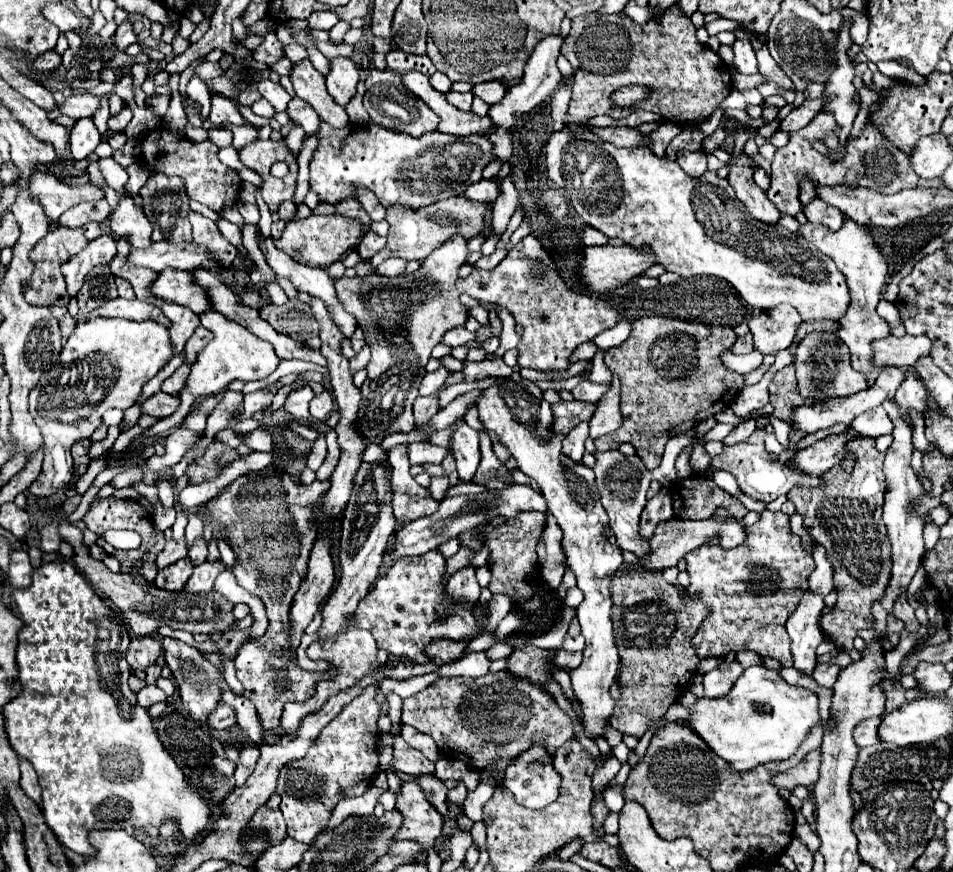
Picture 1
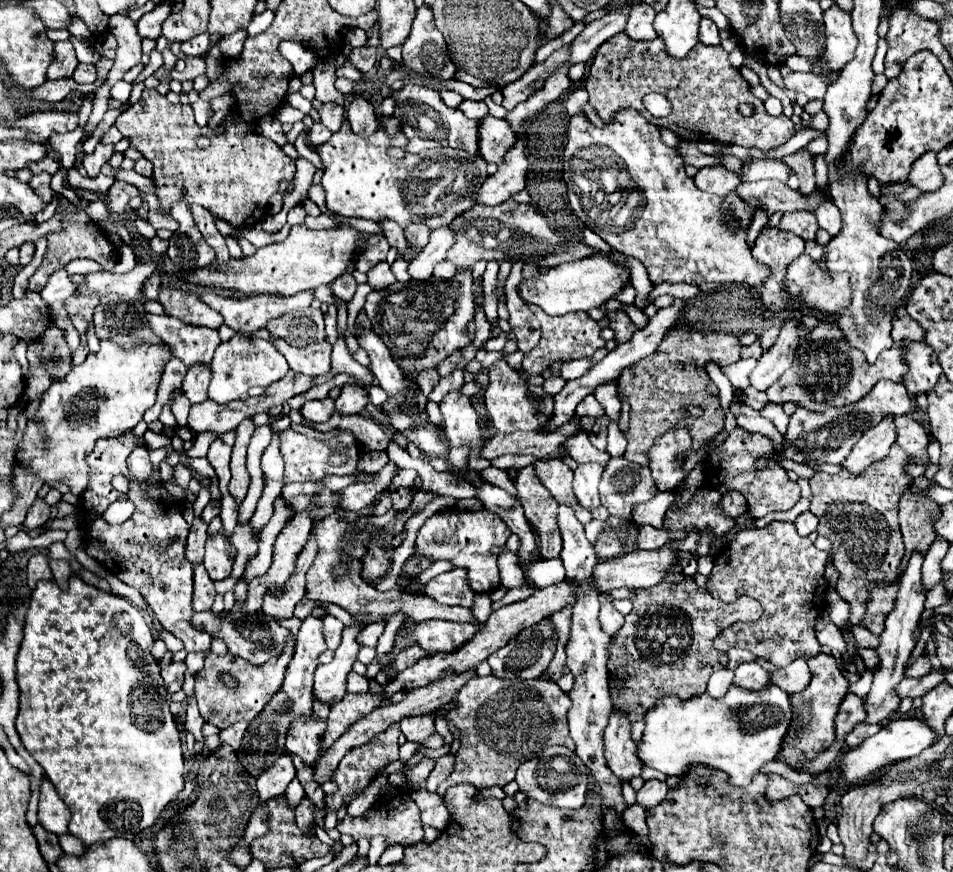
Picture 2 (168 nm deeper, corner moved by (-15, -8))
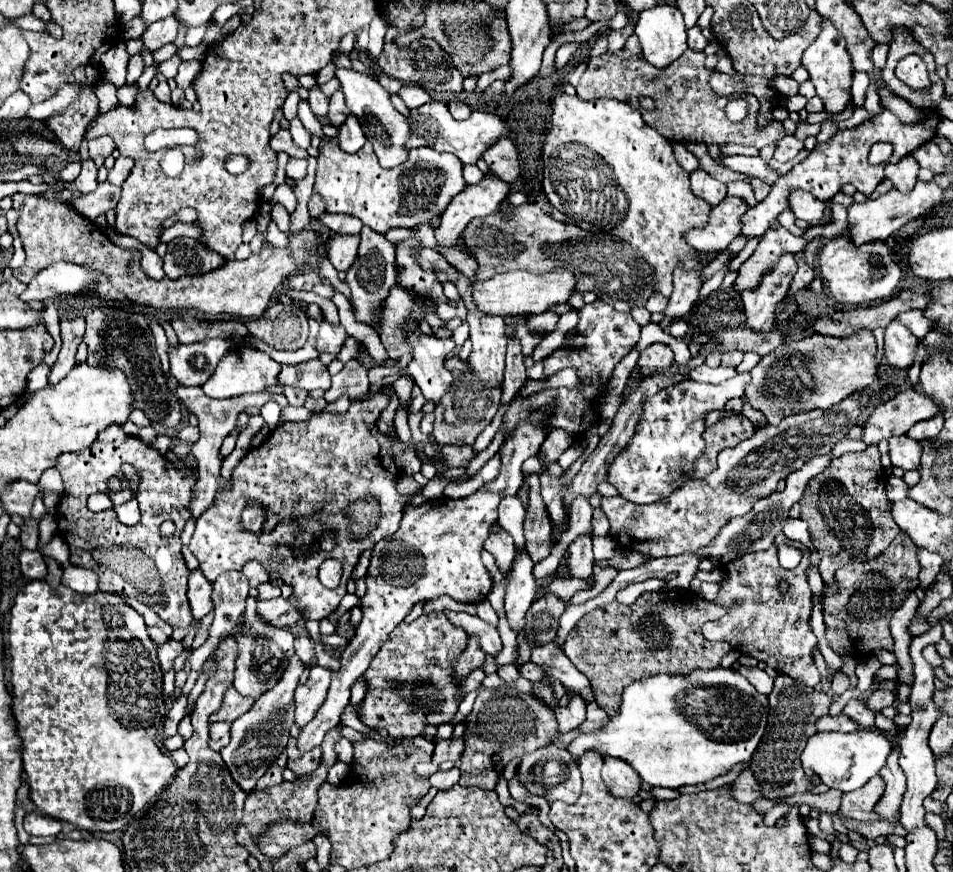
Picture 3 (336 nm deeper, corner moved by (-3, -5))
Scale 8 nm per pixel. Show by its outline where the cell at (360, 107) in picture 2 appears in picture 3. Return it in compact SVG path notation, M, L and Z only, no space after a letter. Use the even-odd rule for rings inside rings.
M350 115L346 123L338 129L338 143L340 143L340 149L344 149L346 153L356 153L358 149L364 147L366 137L354 115Z

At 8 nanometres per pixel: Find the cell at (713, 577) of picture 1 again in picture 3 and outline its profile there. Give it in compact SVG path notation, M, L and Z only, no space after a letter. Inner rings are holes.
M778 535L774 541L774 547L768 551L748 553L740 557L738 561L732 561L728 565L722 565L722 571L726 573L726 581L720 587L720 593L714 603L728 609L728 613L718 621L706 623L702 627L702 635L708 641L726 641L732 649L750 655L758 661L764 661L768 667L776 669L778 673L790 675L792 679L814 687L820 683L820 673L814 665L812 651L818 643L816 635L810 627L810 615L812 615L812 591L806 579L806 567L810 565L810 551L798 543L790 541L784 535ZM780 543L792 545L804 553L800 565L796 569L782 569L778 563L778 551L776 547ZM786 579L790 589L786 595L780 593L778 581Z

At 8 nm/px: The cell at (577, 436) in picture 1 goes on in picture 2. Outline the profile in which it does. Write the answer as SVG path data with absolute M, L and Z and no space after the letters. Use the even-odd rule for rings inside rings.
M594 462L578 464L578 468L574 470L574 494L584 508L600 506L600 494L598 494L600 476L602 476L602 466Z

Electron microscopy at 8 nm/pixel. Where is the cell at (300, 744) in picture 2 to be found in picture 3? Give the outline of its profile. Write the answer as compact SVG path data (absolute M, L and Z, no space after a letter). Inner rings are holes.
M290 739L288 745L286 745L286 751L288 751L288 769L296 775L296 777L304 777L308 773L312 773L320 759L322 759L322 749L312 749L308 753L302 753L298 751L296 747L296 739Z

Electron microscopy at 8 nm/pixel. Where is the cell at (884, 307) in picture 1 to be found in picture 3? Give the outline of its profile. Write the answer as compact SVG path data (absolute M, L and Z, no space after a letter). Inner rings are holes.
M912 309L902 315L898 315L898 321L902 321L918 339L924 339L932 331L932 321L924 317L924 309Z

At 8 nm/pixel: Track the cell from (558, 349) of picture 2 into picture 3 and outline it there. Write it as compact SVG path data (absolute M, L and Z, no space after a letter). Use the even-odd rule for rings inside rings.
M546 313L546 315L530 315L528 317L528 325L532 329L538 329L538 331L554 331L556 323L558 323L558 315L554 313Z

